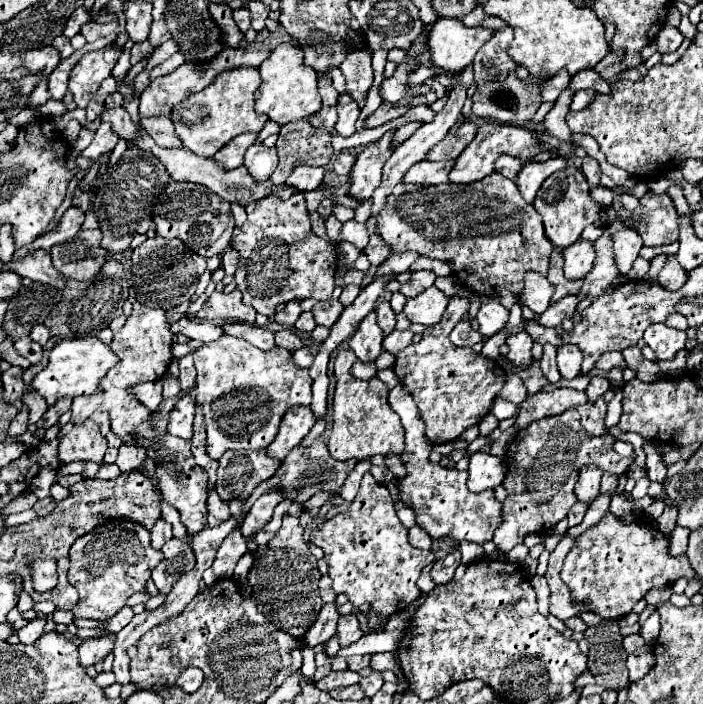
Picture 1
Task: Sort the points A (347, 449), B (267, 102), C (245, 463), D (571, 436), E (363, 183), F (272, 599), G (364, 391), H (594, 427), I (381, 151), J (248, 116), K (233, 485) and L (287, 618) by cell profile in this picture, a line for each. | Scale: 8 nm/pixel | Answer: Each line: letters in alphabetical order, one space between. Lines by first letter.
A G
B
C K
D
E I
F L
H
J

